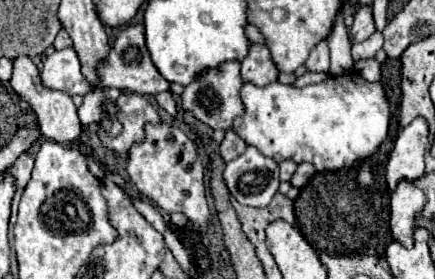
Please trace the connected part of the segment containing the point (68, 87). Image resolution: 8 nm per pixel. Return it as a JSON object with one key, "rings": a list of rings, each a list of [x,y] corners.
{"rings":[[[74,48],[52,52],[42,64],[40,78],[46,88],[64,90],[66,94],[72,96],[74,94],[84,96],[92,88],[92,84],[88,84],[80,72],[80,62]]]}

